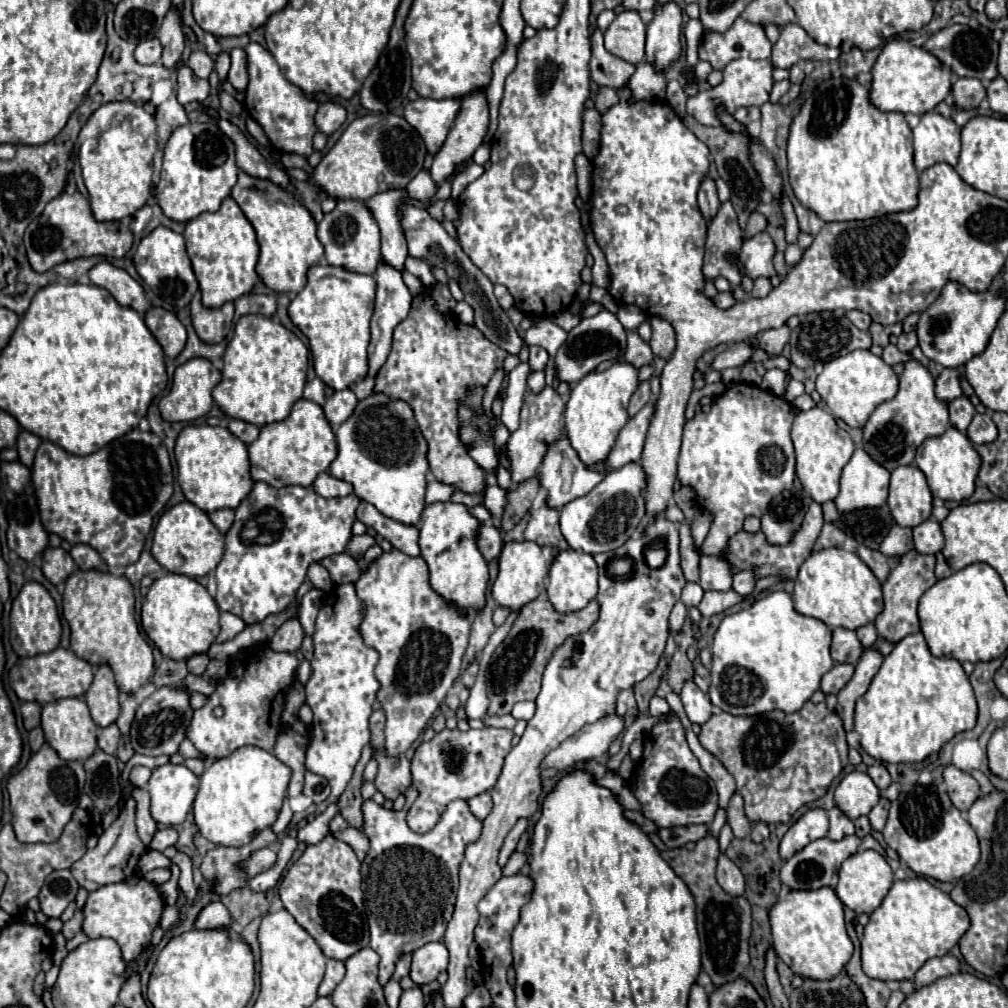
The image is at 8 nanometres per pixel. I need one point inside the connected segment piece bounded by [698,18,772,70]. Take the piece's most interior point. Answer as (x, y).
(744, 40)

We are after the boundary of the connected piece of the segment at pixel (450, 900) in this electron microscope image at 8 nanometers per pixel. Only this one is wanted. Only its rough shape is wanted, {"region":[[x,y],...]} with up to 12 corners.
{"region":[[464,800],[430,832],[362,804],[362,892],[378,980],[444,936],[462,850]]}

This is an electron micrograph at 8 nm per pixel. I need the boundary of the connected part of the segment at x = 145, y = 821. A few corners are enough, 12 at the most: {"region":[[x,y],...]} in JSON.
{"region":[[132,782],[130,796],[136,800],[136,826],[148,846],[156,822],[150,814],[150,794]]}

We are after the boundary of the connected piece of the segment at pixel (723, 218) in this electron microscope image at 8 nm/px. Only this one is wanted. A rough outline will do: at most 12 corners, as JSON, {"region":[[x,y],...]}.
{"region":[[730,200],[708,224],[704,278],[740,284],[742,230]]}

